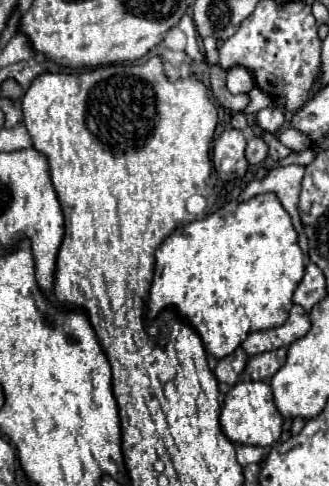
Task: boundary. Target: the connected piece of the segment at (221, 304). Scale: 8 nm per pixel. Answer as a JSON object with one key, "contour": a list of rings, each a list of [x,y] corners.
{"contour":[[[261,193],[249,201],[229,201],[205,219],[177,227],[161,243],[155,257],[157,263],[147,317],[155,319],[163,309],[177,309],[177,313],[201,335],[207,353],[217,359],[233,353],[249,333],[283,325],[293,307],[293,291],[305,275],[305,259],[299,249],[297,231],[275,193]]]}

